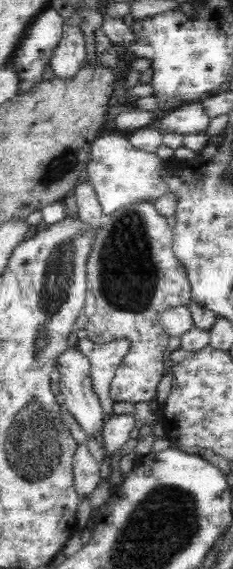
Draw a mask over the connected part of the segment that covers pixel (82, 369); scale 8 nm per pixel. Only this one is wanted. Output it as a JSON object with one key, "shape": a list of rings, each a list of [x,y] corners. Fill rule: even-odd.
{"shape":[[[67,346],[67,350],[63,350],[63,354],[59,354],[56,362],[55,367],[60,374],[60,378],[57,381],[60,386],[60,393],[64,396],[64,404],[67,405],[68,412],[75,418],[83,432],[85,432],[86,440],[95,439],[98,433],[102,434],[108,416],[104,414],[100,400],[95,394],[93,386],[91,386],[90,360],[83,356],[78,347]]]}

